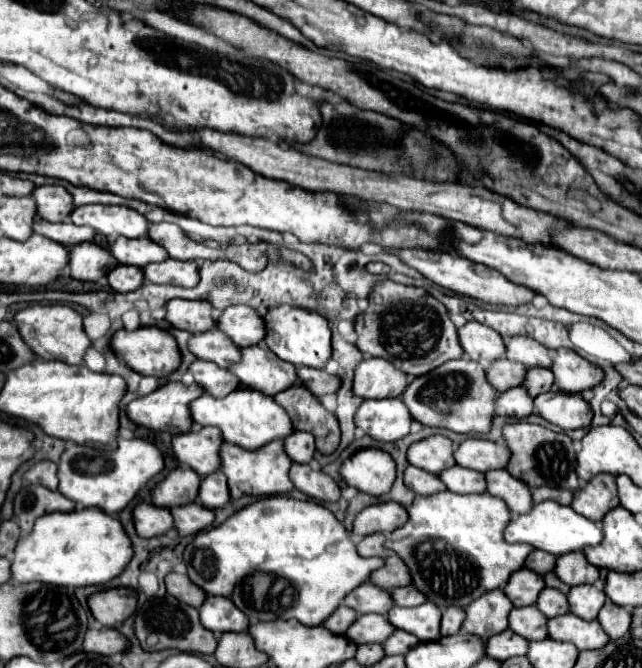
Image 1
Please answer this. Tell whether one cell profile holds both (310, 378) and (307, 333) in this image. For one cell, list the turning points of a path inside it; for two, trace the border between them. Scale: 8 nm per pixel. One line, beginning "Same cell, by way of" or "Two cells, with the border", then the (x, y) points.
Two cells, with the border (296, 367), (308, 366), (311, 368), (323, 369)

